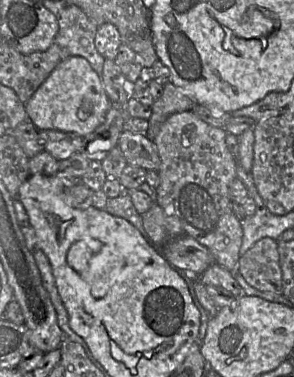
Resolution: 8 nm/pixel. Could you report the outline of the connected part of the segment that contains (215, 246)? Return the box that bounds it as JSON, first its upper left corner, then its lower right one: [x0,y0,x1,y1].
[153,110,243,276]

